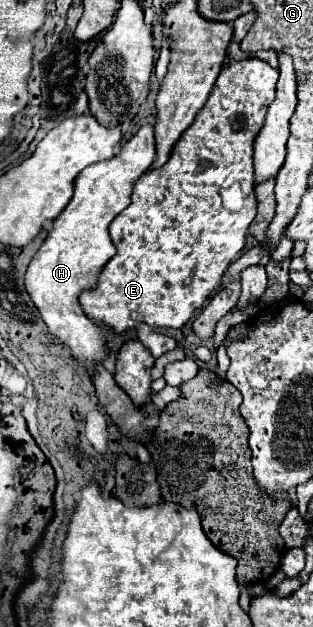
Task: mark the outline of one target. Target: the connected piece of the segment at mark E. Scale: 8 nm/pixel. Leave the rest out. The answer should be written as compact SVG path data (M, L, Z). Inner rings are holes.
M256 57L228 63L220 71L204 109L172 147L168 161L160 169L148 169L136 179L132 203L110 225L110 237L116 245L116 255L100 271L96 287L80 295L84 313L88 313L96 323L110 325L118 333L138 327L138 323L148 323L154 329L178 329L222 285L222 275L244 249L248 227L256 217L258 201L254 197L252 143L264 123L268 105L274 101L276 77L278 69ZM236 181L242 185L246 201L244 207L234 213L222 207L220 189ZM208 241L220 241L220 257L210 257L206 253Z

